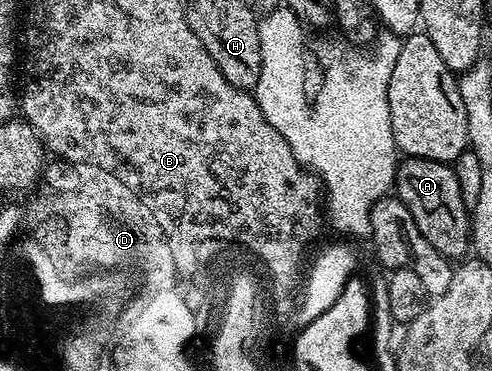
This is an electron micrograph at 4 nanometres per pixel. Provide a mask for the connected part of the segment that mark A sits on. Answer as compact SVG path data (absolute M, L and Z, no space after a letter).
M406 157L399 162L394 181L396 197L406 206L408 213L412 213L412 221L416 221L416 229L424 233L424 241L428 241L428 245L432 245L432 249L436 249L436 253L440 253L446 259L461 260L472 247L472 211L464 205L464 197L460 193L460 181L456 181L453 166L431 159Z

